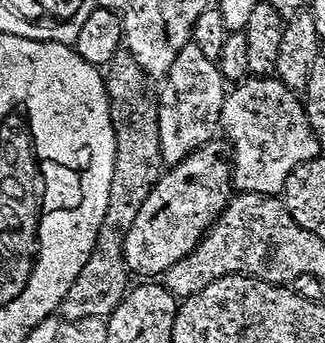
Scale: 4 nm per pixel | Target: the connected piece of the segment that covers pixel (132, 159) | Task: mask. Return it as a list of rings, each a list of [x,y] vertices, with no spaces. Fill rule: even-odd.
[[[127,49],[117,51],[114,58],[106,64],[106,78],[104,81],[108,90],[110,101],[110,117],[114,125],[114,141],[116,142],[116,160],[114,161],[114,181],[110,181],[110,201],[106,205],[106,217],[102,217],[100,232],[96,235],[94,249],[90,257],[86,257],[86,265],[78,269],[78,277],[66,289],[66,297],[62,297],[58,308],[59,318],[64,321],[82,321],[82,317],[98,317],[104,319],[111,315],[113,309],[121,303],[129,290],[130,272],[124,263],[124,235],[130,233],[130,225],[134,225],[134,217],[138,217],[138,209],[142,209],[142,201],[150,193],[156,180],[162,174],[160,162],[160,146],[158,145],[158,102],[154,91],[151,91],[150,80],[140,70],[138,61],[134,61],[132,54]]]

